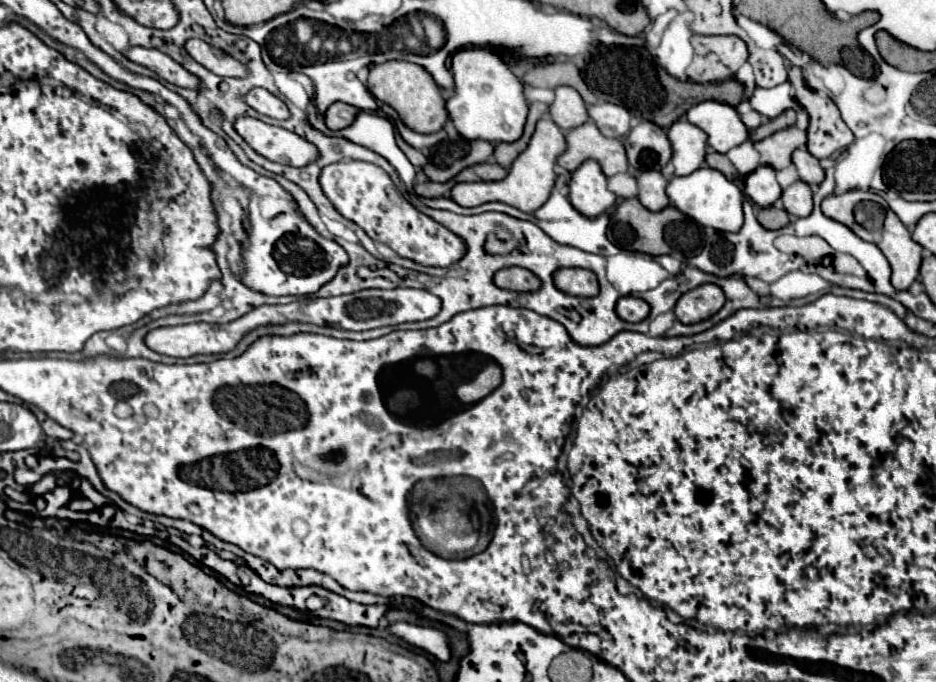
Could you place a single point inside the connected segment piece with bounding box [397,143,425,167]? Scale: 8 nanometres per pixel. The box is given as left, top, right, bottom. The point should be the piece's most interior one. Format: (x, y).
(416, 157)

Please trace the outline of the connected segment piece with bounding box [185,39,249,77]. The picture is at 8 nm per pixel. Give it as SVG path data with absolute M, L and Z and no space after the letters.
M189 39L185 43L185 49L197 63L207 67L215 75L221 75L221 77L245 77L245 75L249 75L249 69L241 61L237 61L235 57L229 57L225 51L205 43L203 39Z

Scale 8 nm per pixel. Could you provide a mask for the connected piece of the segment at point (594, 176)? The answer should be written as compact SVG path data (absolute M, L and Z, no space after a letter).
M585 161L571 173L569 201L587 217L597 217L615 205L617 195L607 189L607 177L597 161Z

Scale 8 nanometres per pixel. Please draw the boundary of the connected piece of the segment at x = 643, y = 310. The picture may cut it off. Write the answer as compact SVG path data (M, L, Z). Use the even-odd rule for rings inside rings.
M627 295L627 297L621 297L621 299L617 301L615 311L617 311L617 315L619 315L621 319L631 321L631 323L639 323L639 321L643 321L643 319L649 317L651 307L649 307L649 303L645 303L643 299Z

